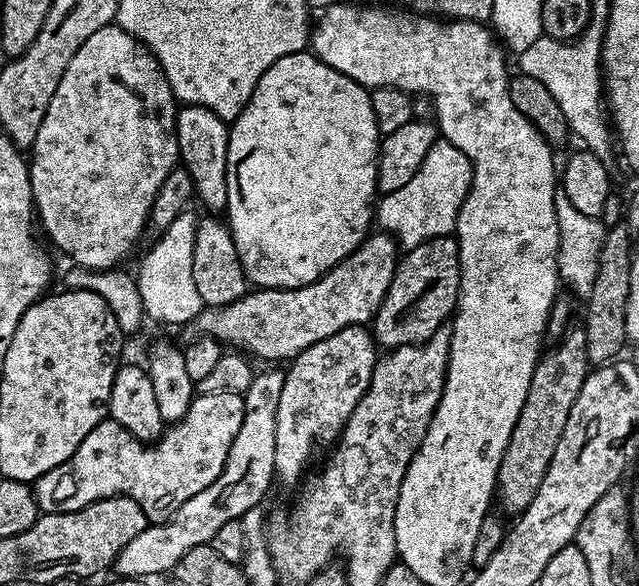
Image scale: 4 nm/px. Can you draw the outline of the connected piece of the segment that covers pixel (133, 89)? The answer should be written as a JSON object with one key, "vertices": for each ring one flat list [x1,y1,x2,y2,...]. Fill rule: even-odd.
{"vertices":[[117,23,101,27,101,31,93,31,80,49,69,59,69,67,65,67,65,75,61,75,61,83,49,99,49,107,45,111,45,119,41,119,41,128,37,131,37,139,33,152,29,157,31,170,31,199,37,221,43,224,47,237,76,266,89,270,109,270,122,266,123,260,131,253,135,240,144,236,148,227,148,217,153,207,154,197,158,188,165,181,171,169,180,164,177,135,175,134,175,114,177,102,173,91,169,87,169,79,165,79,165,71,160,67,158,59,148,51,147,46,141,44,133,35,129,35]]}

